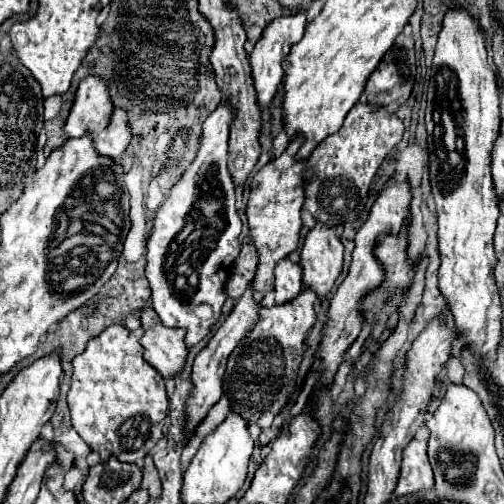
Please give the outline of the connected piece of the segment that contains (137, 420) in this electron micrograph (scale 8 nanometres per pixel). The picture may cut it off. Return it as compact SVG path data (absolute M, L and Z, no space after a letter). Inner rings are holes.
M110 325L98 337L90 339L86 351L76 355L72 361L74 375L68 391L72 425L78 435L92 447L92 451L100 453L104 461L114 455L120 461L134 463L136 459L146 457L150 449L160 441L160 437L164 437L164 425L168 417L168 395L162 375L158 375L158 371L154 371L154 367L150 367L142 357L142 335L142 329L130 331L124 325Z

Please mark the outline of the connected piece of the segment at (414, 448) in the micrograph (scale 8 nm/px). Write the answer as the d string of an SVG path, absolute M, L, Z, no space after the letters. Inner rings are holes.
M414 439L404 447L400 479L394 489L394 495L402 497L418 491L428 491L432 487L434 487L434 475L426 455L426 441Z

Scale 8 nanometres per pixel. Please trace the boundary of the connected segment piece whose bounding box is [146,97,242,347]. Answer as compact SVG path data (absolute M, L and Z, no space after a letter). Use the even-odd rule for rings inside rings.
M224 97L204 121L200 151L182 179L172 187L166 203L158 209L148 241L146 279L152 289L152 307L164 325L186 329L188 347L200 343L220 319L220 309L228 299L226 279L240 253L238 235L242 221L236 211L234 183L226 167L232 121L234 109Z

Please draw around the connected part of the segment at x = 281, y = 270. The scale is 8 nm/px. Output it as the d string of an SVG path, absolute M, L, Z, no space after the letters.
M284 259L276 265L276 281L274 281L274 291L276 291L276 303L288 303L302 291L302 269L298 263L292 263L290 259Z

